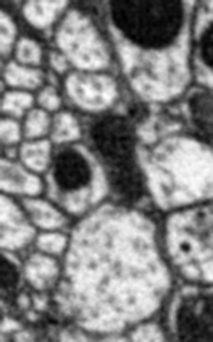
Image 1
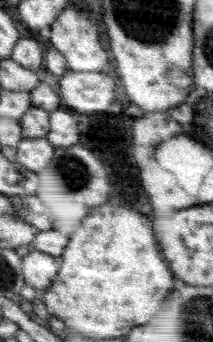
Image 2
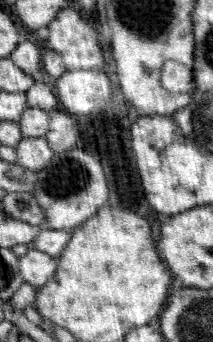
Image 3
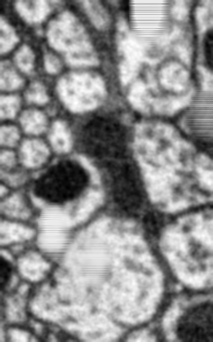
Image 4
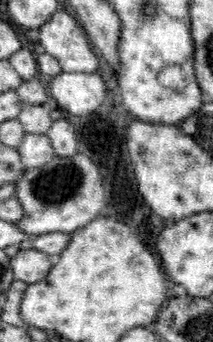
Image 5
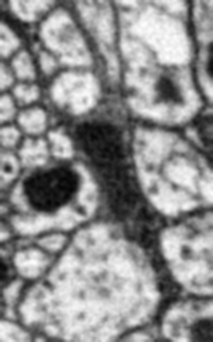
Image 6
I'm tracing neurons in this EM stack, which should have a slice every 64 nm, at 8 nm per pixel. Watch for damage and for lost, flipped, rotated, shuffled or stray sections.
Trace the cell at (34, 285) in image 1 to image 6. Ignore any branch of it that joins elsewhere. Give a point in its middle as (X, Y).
(31, 263)

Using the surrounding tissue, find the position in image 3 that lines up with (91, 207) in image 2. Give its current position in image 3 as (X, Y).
(91, 207)

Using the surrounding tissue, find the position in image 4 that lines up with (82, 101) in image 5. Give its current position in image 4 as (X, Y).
(81, 101)

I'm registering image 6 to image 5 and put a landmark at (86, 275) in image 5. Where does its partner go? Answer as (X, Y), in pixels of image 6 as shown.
(84, 275)

